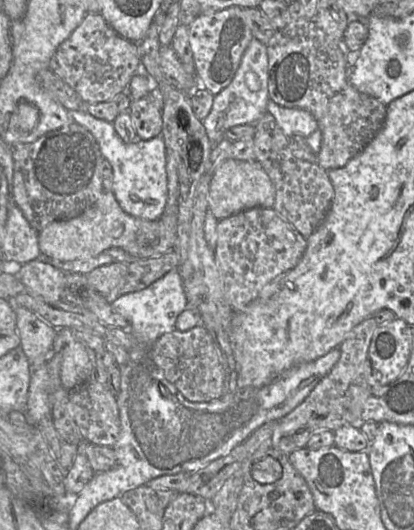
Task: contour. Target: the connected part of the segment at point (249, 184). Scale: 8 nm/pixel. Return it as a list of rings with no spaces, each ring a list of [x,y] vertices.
[[[228,159],[214,168],[209,187],[209,210],[218,219],[225,219],[243,210],[273,208],[275,187],[262,166],[255,161]]]

